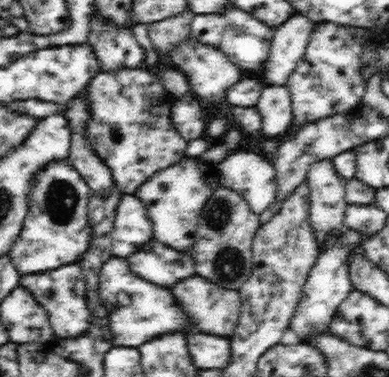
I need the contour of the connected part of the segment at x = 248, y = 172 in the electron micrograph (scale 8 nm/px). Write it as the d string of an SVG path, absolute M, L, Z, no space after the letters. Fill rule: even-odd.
M235 151L216 164L218 181L235 189L258 216L275 201L276 170L265 154Z

